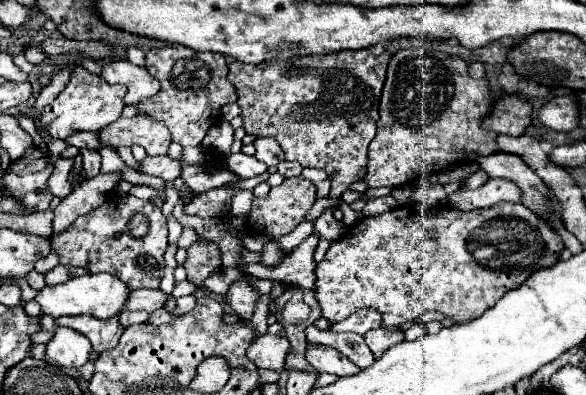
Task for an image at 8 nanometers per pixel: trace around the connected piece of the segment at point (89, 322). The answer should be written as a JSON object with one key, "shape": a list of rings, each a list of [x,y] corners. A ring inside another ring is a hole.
{"shape":[[[65,316],[65,320],[57,320],[57,324],[85,334],[97,354],[115,348],[123,332],[119,316],[111,316],[107,320],[97,320],[93,316]]]}

